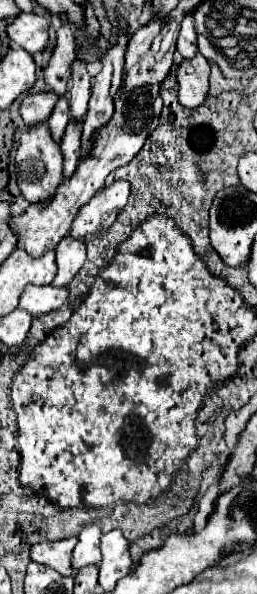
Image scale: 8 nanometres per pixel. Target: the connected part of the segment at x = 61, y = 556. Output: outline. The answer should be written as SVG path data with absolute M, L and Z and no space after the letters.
M78 538L34 544L30 558L38 564L54 568L62 576L74 576L74 568L70 566L70 554L72 554L76 542L78 542Z

